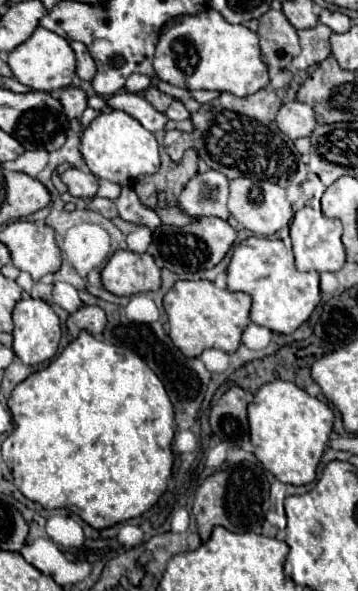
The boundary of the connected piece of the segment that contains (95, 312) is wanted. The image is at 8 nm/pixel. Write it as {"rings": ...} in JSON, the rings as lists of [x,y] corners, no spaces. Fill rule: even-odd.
{"rings":[[[81,306],[77,312],[73,312],[67,320],[69,334],[75,338],[81,330],[87,330],[89,334],[101,334],[107,324],[105,312],[99,306]]]}

